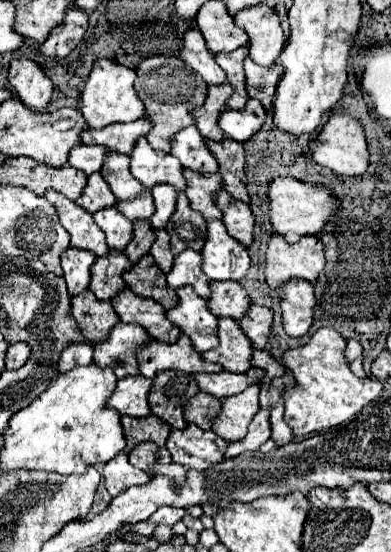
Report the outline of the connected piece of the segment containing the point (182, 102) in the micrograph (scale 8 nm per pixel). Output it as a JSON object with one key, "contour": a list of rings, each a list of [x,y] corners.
{"contour":[[[152,55],[146,57],[138,69],[136,69],[136,93],[142,99],[146,107],[146,115],[152,121],[154,129],[146,135],[148,143],[164,153],[170,153],[172,147],[172,137],[194,125],[194,109],[198,109],[208,95],[208,83],[198,77],[180,57],[170,57],[170,55]]]}

